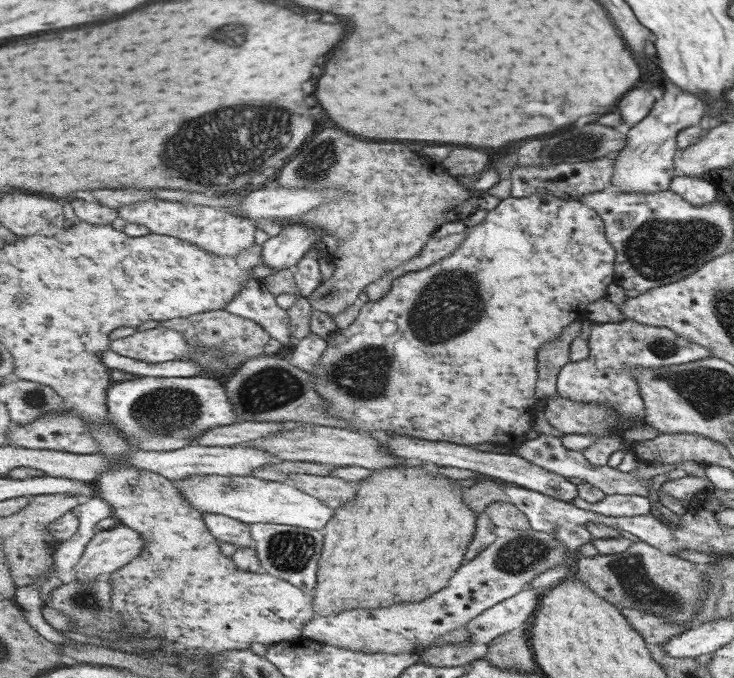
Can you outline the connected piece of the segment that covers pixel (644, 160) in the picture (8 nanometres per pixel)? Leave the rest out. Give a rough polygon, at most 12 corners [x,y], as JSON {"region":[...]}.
{"region":[[665,84],[615,156],[609,190],[667,190],[697,95]]}

